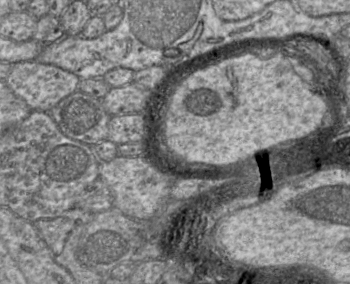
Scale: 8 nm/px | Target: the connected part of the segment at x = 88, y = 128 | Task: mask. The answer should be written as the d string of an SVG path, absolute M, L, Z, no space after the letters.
M76 90L63 98L49 113L55 120L61 132L71 139L88 145L94 145L107 139L108 123L111 116L105 111L102 105L102 99Z

